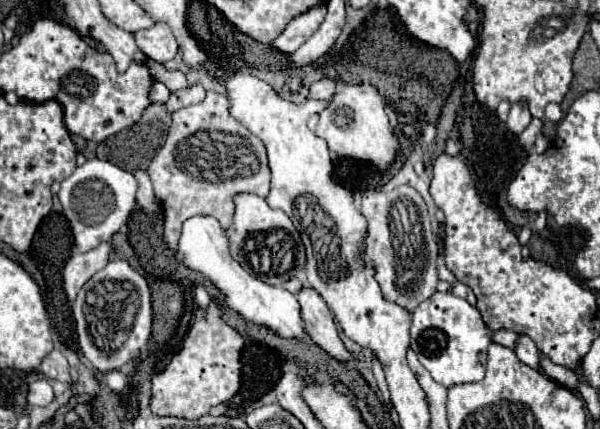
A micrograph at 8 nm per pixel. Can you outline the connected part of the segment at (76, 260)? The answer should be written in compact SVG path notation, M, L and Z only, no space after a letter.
M102 243L102 247L96 247L94 251L88 253L72 253L66 267L64 267L64 291L68 301L76 299L78 291L82 289L82 285L102 267L106 267L108 263L108 255L110 255L110 243Z

